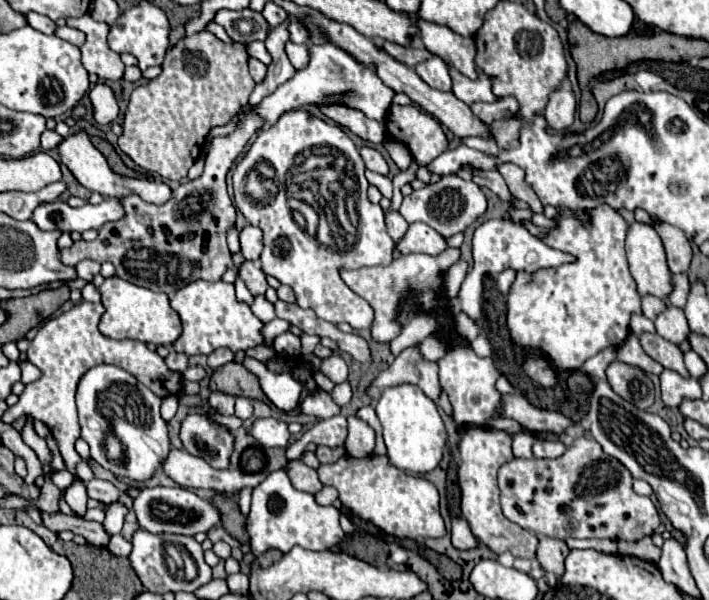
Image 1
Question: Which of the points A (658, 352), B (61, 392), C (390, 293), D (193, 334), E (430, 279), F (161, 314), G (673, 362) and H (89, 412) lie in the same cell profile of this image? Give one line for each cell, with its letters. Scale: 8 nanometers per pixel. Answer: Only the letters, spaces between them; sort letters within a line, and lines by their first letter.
A G
B
C E
D
F
H

